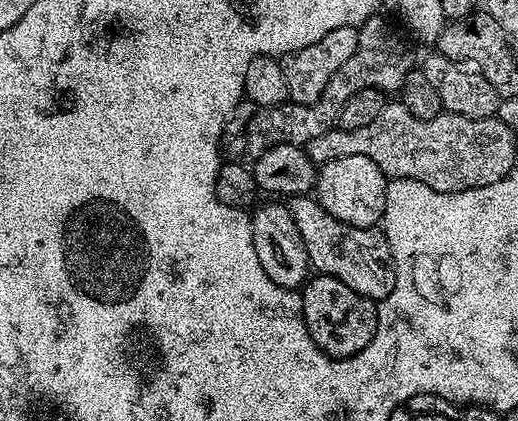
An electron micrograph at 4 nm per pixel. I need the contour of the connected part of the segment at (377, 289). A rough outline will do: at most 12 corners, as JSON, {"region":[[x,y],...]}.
{"region":[[309,195],[289,208],[316,272],[383,300],[396,287],[382,228],[341,223]]}

